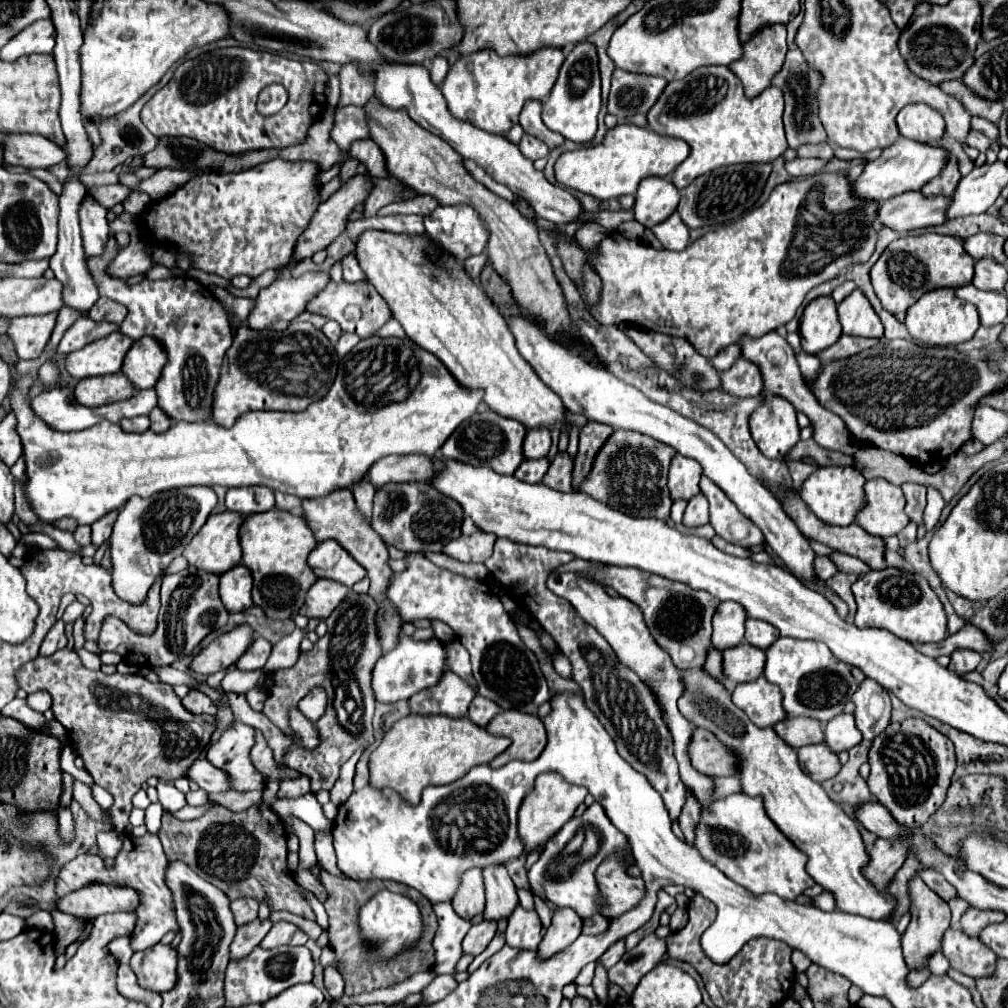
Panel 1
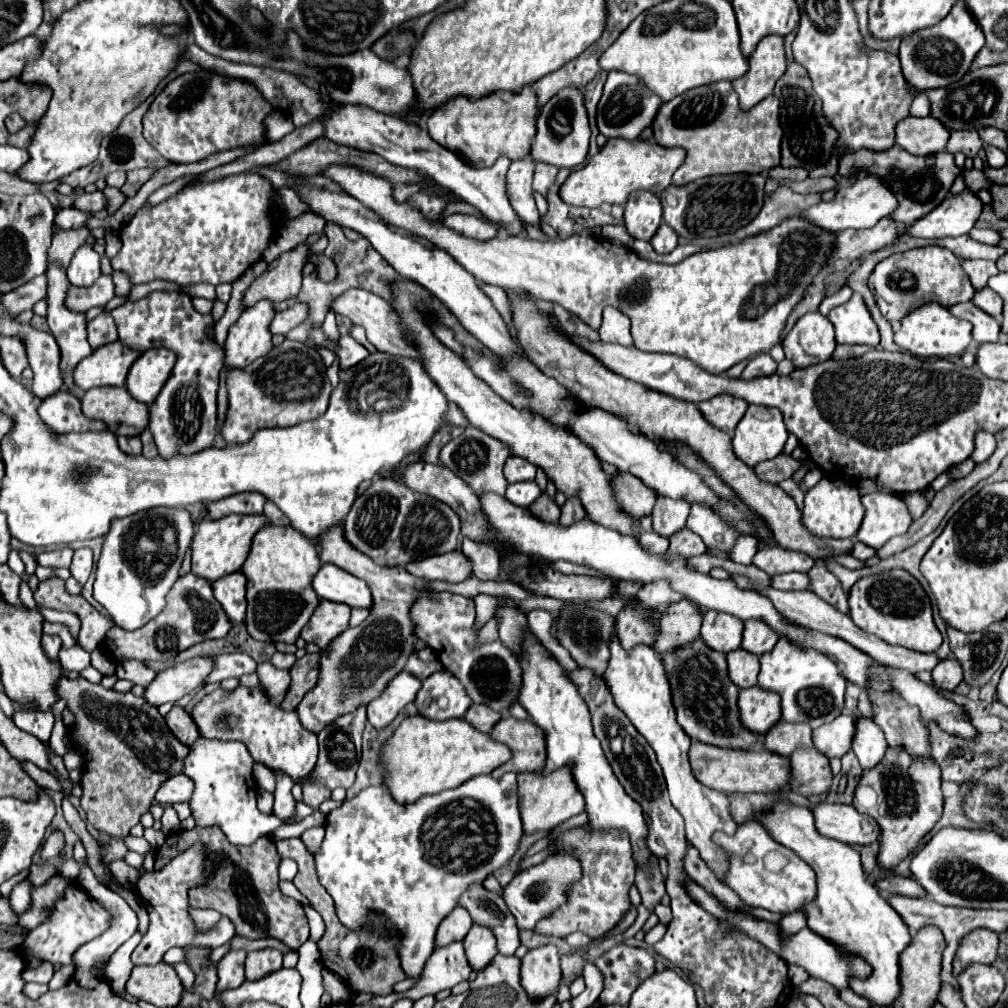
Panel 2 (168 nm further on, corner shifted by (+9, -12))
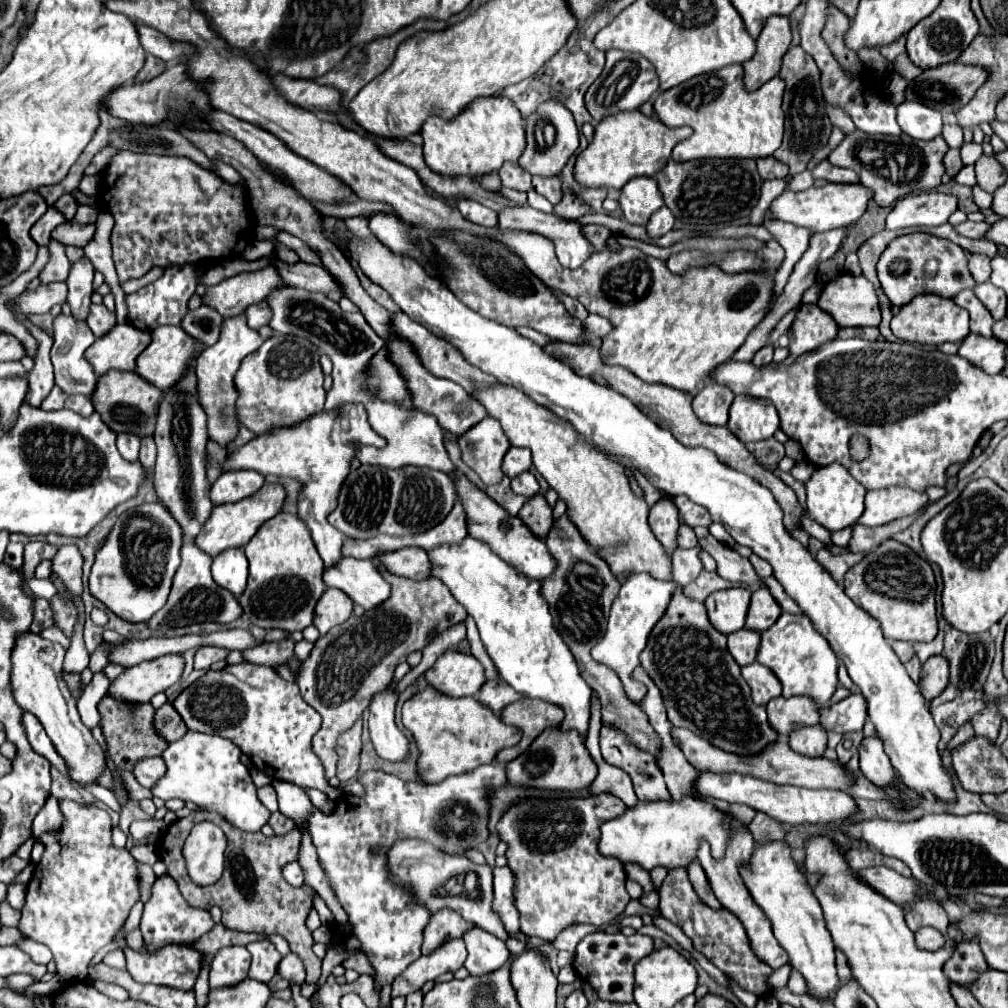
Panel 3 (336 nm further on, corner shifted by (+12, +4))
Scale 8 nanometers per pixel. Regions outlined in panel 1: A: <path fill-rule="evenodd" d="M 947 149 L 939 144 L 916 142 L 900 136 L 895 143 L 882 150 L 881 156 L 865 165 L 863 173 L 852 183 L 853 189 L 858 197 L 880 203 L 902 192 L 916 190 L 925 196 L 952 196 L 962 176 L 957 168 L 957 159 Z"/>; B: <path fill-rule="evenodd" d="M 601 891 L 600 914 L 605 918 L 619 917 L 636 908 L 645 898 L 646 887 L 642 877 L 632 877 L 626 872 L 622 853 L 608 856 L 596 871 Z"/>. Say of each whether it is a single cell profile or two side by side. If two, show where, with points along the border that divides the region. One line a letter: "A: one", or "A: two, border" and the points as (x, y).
A: two, border (951, 156), (940, 173), (935, 175), (921, 190)
B: one

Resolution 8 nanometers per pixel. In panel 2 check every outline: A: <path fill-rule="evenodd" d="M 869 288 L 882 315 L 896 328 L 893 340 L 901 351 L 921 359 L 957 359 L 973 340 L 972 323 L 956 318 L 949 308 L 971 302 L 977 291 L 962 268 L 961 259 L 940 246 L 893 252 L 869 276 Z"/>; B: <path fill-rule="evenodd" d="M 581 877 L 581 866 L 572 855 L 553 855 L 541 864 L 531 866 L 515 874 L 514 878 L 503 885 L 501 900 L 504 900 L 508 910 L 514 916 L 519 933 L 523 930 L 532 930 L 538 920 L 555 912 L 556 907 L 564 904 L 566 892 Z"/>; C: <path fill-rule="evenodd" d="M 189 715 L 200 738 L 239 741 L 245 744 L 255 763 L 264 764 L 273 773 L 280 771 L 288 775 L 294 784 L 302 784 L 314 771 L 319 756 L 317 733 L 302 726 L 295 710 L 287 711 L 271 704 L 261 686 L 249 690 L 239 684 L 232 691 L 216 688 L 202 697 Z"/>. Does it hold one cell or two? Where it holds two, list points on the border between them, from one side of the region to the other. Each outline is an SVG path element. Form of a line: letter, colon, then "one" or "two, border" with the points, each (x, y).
A: two, border (948, 309), (935, 301), (929, 301), (910, 311), (899, 323)
B: one
C: one

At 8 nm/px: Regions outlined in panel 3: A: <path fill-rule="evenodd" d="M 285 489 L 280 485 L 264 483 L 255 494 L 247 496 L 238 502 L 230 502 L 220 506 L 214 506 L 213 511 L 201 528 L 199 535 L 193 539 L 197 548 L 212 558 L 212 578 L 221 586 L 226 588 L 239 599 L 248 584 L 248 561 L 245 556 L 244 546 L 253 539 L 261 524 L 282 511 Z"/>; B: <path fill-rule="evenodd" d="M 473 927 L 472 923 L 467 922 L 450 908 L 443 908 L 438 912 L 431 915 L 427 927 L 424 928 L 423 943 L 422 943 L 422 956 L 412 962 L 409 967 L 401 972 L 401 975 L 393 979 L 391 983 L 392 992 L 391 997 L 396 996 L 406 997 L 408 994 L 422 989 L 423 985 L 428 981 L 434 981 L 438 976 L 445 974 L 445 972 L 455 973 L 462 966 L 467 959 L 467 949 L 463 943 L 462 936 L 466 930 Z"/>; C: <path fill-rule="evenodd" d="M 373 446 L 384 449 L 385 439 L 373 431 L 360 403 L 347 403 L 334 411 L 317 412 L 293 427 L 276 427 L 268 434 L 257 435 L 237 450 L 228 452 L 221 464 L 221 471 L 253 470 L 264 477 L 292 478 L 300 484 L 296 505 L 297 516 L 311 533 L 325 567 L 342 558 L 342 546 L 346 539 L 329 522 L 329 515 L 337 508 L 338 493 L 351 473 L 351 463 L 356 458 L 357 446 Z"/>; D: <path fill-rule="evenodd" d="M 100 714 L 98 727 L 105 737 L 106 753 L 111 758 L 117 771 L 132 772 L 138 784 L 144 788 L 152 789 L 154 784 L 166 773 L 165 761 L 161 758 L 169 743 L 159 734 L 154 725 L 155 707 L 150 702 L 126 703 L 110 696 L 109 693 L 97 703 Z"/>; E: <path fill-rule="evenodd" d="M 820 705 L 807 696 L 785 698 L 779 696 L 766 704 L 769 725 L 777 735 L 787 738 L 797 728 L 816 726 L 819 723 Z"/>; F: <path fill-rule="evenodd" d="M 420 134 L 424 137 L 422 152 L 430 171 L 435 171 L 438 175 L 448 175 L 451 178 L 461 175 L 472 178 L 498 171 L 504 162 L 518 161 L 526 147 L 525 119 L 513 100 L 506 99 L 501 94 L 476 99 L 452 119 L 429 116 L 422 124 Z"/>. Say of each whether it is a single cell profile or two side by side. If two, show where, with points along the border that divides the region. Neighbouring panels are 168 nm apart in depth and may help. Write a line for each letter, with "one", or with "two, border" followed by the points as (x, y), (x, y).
A: two, border (243, 548), (228, 547), (212, 559)
B: two, border (461, 939), (447, 939), (429, 953), (423, 955)
C: one
D: two, border (160, 756), (140, 759), (133, 766), (133, 772)
E: one
F: one

